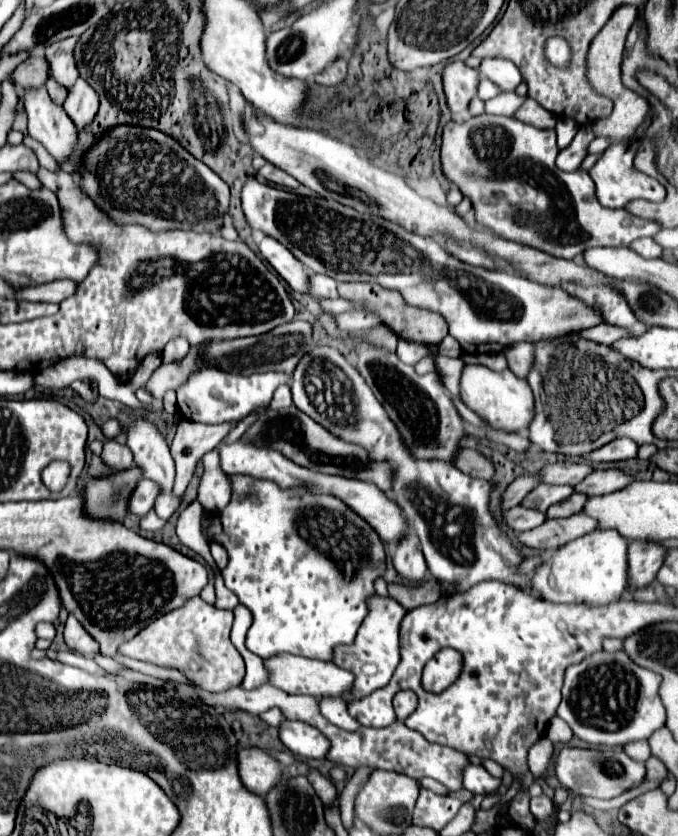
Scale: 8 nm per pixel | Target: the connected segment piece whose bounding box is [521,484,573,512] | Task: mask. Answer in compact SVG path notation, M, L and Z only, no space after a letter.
M539 484L537 490L531 490L531 494L527 494L527 498L521 502L527 508L545 512L549 506L569 498L573 494L571 486L549 486L549 484Z

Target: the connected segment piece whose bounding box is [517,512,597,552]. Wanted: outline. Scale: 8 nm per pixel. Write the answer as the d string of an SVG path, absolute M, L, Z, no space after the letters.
M579 512L569 518L547 520L541 526L537 526L535 530L521 532L517 538L519 538L519 544L523 544L523 546L551 552L551 550L557 550L563 544L567 544L579 536L593 532L595 528L597 528L597 520Z

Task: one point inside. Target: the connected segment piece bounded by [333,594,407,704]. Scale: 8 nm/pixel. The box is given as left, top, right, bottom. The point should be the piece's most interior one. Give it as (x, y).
(373, 657)

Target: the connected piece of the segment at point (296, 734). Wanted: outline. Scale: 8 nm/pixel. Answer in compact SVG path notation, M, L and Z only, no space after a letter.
M285 720L279 728L279 736L293 754L303 758L325 758L327 750L331 748L331 742L327 742L325 734L311 724L297 720Z

